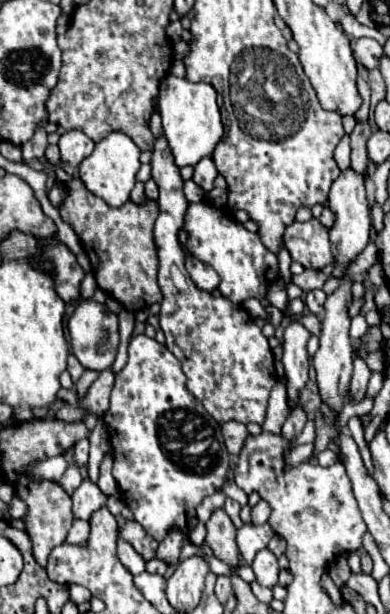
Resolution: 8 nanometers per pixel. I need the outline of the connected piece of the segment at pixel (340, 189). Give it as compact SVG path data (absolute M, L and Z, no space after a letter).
M351 168L343 170L329 190L329 208L335 212L335 224L329 230L335 264L351 266L359 256L359 252L365 250L369 242L369 232L371 232L371 210L369 210L369 200L365 192L365 178L355 174Z

